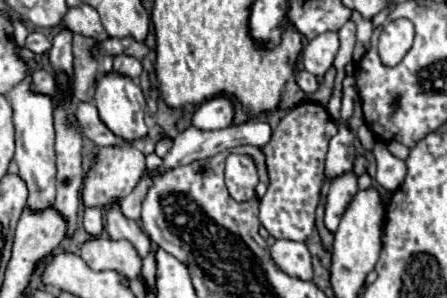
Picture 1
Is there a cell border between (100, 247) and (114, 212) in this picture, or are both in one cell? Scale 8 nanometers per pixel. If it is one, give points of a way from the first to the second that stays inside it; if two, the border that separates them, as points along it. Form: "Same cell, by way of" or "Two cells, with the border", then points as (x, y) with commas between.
Two cells, with the border (106, 234), (112, 240), (128, 240), (128, 242), (130, 242), (130, 244), (134, 246), (136, 252), (138, 252), (138, 256), (140, 256), (142, 260)

